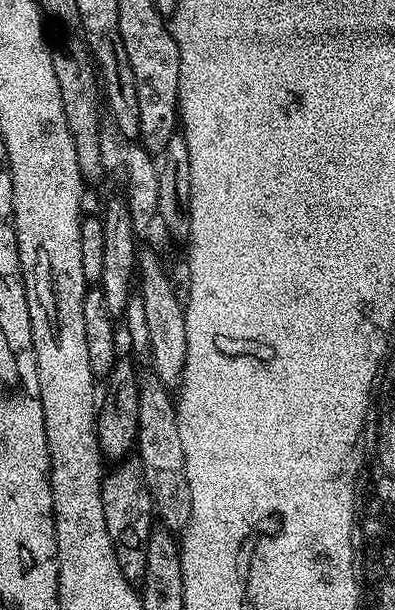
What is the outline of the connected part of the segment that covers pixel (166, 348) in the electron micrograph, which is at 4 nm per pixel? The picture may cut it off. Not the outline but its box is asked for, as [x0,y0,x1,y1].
[137,249,185,388]

